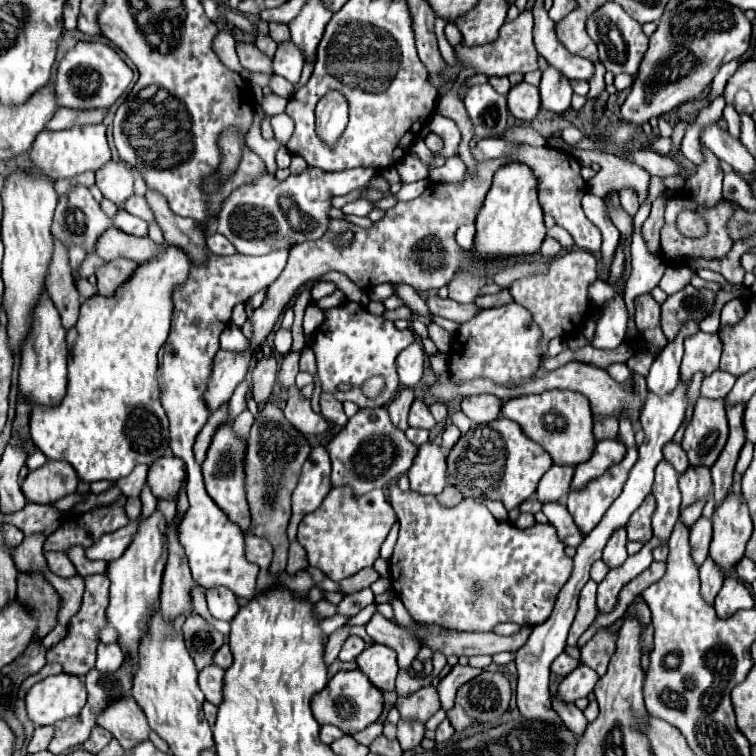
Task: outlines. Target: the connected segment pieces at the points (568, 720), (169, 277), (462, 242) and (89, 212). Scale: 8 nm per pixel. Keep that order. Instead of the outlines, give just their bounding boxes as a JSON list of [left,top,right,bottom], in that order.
[[553,699,587,739],[29,247,191,483],[455,225,475,251],[51,187,111,281]]

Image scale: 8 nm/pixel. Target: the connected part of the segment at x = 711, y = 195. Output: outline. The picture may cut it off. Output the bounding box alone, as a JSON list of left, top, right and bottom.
[687,147,723,209]

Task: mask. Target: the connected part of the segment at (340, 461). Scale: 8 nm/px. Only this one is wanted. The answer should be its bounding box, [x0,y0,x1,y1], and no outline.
[327,407,417,497]

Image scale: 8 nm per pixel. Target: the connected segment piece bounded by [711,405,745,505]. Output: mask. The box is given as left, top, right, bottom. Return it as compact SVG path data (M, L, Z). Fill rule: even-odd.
M735 405L727 409L727 421L729 421L729 441L719 455L717 463L711 467L713 475L713 497L715 505L719 505L731 491L733 483L733 469L739 457L741 447L745 445L745 435L743 435L743 405Z

